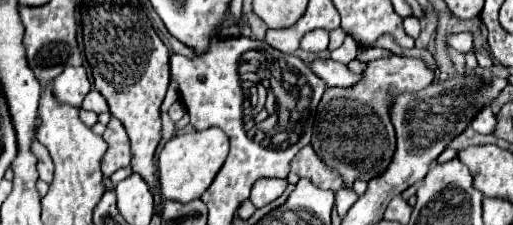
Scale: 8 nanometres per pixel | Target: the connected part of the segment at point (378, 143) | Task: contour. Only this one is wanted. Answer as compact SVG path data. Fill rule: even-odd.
M393 54L369 62L359 86L325 90L317 108L315 134L311 138L313 150L327 166L335 168L345 178L347 186L353 186L357 178L369 182L389 166L395 150L395 132L387 114L389 98L393 92L423 90L433 78L433 70L421 58Z

